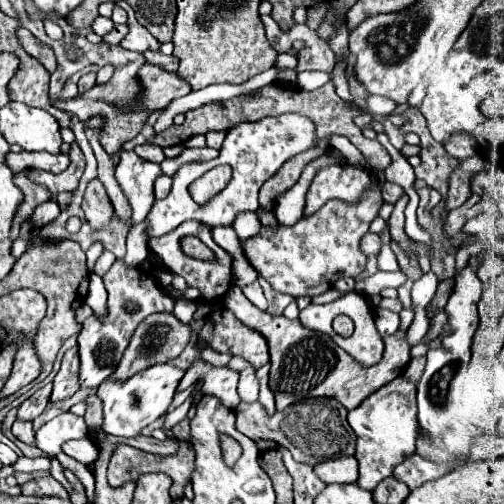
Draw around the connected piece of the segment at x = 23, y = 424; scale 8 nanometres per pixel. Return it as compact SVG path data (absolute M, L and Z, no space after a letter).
M14 421L12 433L14 433L14 437L20 439L22 443L34 445L34 429L32 429L32 423L28 423L28 421Z

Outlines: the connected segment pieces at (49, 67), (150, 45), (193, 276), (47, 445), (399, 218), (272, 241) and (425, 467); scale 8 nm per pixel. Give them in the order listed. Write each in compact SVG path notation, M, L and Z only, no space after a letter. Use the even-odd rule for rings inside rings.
M20 27L20 29L18 29L18 39L20 39L24 51L26 51L30 57L38 59L38 61L44 65L44 69L46 69L48 73L52 73L52 71L56 69L56 57L54 57L54 51L50 51L48 45L44 45L42 41L38 41L28 29Z
M116 1L116 5L120 5L122 9L126 9L126 13L128 13L128 27L130 27L128 35L122 39L120 45L124 49L128 49L128 51L138 51L138 53L144 53L148 49L150 51L158 51L160 49L160 43L136 21L132 7L126 1Z
M186 221L184 225L180 225L180 229L174 229L172 233L168 233L168 235L164 235L164 237L152 237L150 243L148 243L148 249L150 249L156 257L160 257L160 259L164 261L164 265L166 265L172 273L184 277L190 287L200 289L200 291L202 291L202 299L206 299L206 301L220 299L220 297L226 295L226 291L230 289L230 283L232 283L232 257L230 257L222 247L218 247L218 245L214 243L208 225L200 225L198 221ZM186 235L192 235L192 237L198 237L200 241L204 241L204 245L212 249L212 253L216 255L216 259L214 259L214 261L200 261L200 259L194 259L194 257L186 255L186 253L182 251L182 247L180 247L180 241L182 241Z
M62 413L36 431L36 447L40 447L50 455L58 455L62 443L70 439L82 439L86 437L86 433L88 427L82 417L76 417L72 413Z
M402 195L394 205L394 213L388 221L388 227L390 227L392 239L402 247L402 251L410 253L410 239L404 233L404 209L406 209L406 205L408 205L408 195Z
M372 173L372 193L360 201L360 205L344 205L342 201L328 201L316 215L302 217L294 227L280 225L278 231L262 227L260 235L242 241L244 253L250 265L280 293L292 297L320 295L328 291L338 277L356 277L364 271L366 259L360 251L360 239L366 235L370 223L376 219L382 207L380 187L384 185L384 173Z
M414 453L412 457L408 457L408 461L404 461L404 465L396 467L394 477L406 483L410 489L418 489L428 481L440 479L442 475L446 475L446 471L448 471L446 465L436 465L434 461L428 461Z

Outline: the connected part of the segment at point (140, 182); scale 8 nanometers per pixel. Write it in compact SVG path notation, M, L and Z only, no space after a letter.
M120 151L120 161L116 163L116 181L126 193L132 205L132 221L140 223L146 219L152 209L154 197L154 181L162 175L160 165L140 159L134 151Z

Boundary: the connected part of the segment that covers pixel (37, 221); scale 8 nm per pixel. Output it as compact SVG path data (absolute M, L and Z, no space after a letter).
M46 201L46 203L42 203L42 205L38 205L36 209L34 209L34 213L32 213L32 225L36 225L36 229L38 227L44 227L44 225L48 225L52 219L56 219L60 215L60 207L58 207L58 203L56 201Z

